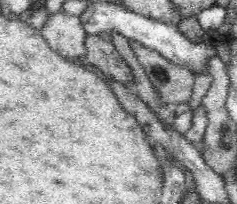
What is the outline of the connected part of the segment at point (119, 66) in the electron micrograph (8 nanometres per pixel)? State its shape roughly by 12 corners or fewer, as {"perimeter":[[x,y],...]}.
{"perimeter":[[87,35],[87,54],[92,63],[116,81],[132,83],[130,67],[112,42]]}

